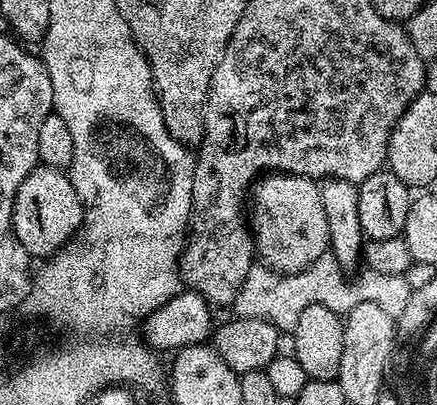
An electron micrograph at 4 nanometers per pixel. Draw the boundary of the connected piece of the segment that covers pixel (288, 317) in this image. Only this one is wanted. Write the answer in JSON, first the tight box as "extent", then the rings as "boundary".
{"extent":[232,252,411,332],"boundary":[[[329,252],[321,254],[307,270],[295,274],[278,274],[264,265],[255,264],[250,267],[248,276],[244,276],[244,284],[240,284],[240,292],[236,292],[232,310],[237,317],[272,324],[279,332],[292,332],[300,320],[300,315],[304,313],[304,308],[313,306],[329,308],[339,316],[345,316],[352,308],[356,308],[356,304],[371,302],[376,304],[376,308],[382,308],[386,315],[398,318],[407,306],[411,292],[406,278],[386,277],[369,272],[359,273],[358,276],[354,283],[350,283],[346,279],[349,277]]]}

